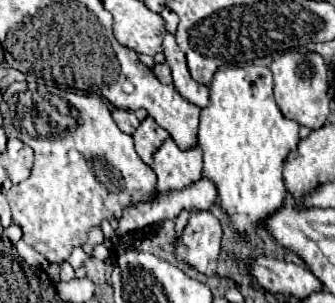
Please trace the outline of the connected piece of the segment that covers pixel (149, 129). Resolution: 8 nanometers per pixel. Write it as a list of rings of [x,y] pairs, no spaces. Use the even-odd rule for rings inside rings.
[[[146,117],[138,129],[132,133],[134,143],[136,143],[136,153],[146,165],[152,165],[152,155],[154,151],[170,137],[166,129],[162,129],[152,117]]]

